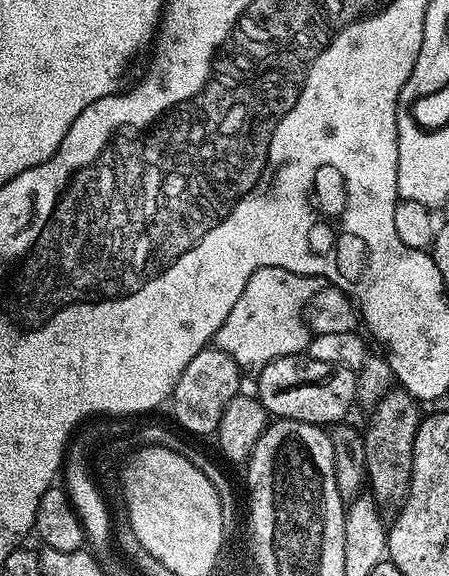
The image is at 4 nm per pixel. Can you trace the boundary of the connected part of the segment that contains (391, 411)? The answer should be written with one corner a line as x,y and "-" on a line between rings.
393,390
376,403
369,431
364,431
369,492
387,524
396,519
409,496
414,470
414,442
421,421
418,401
404,390

